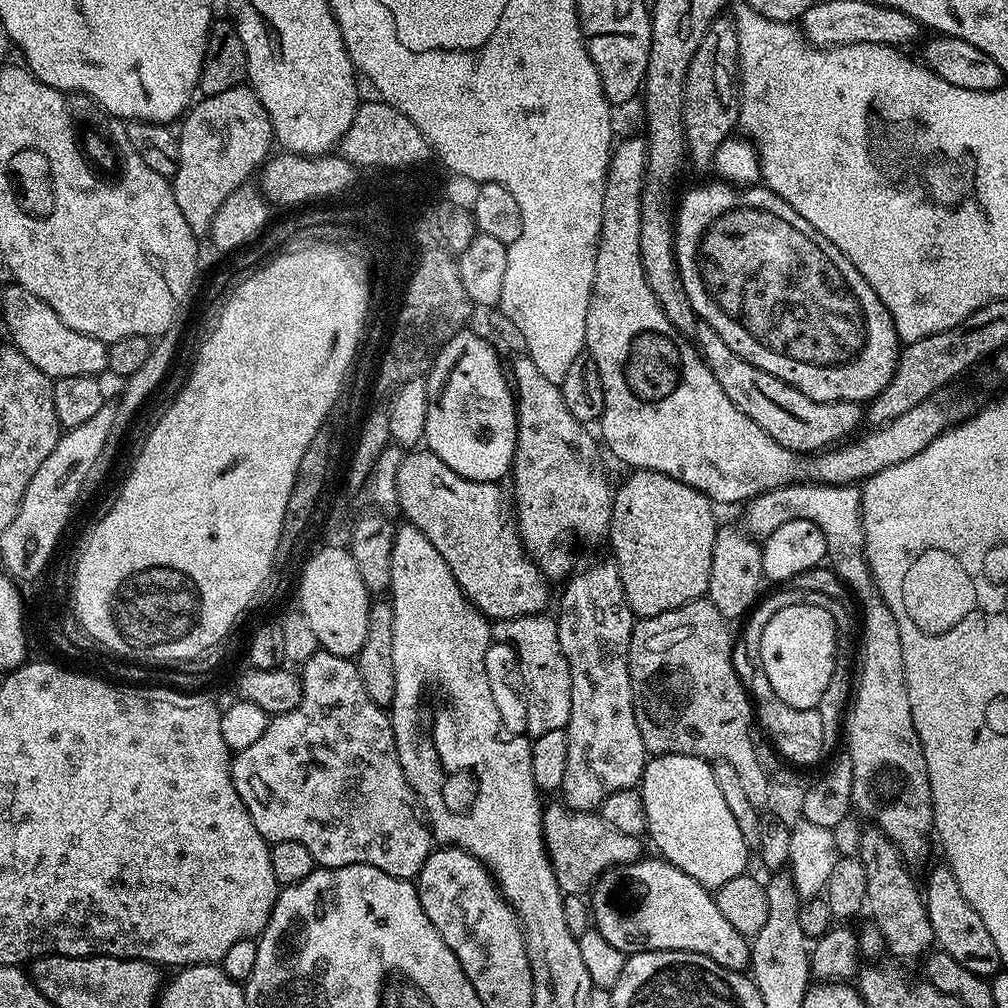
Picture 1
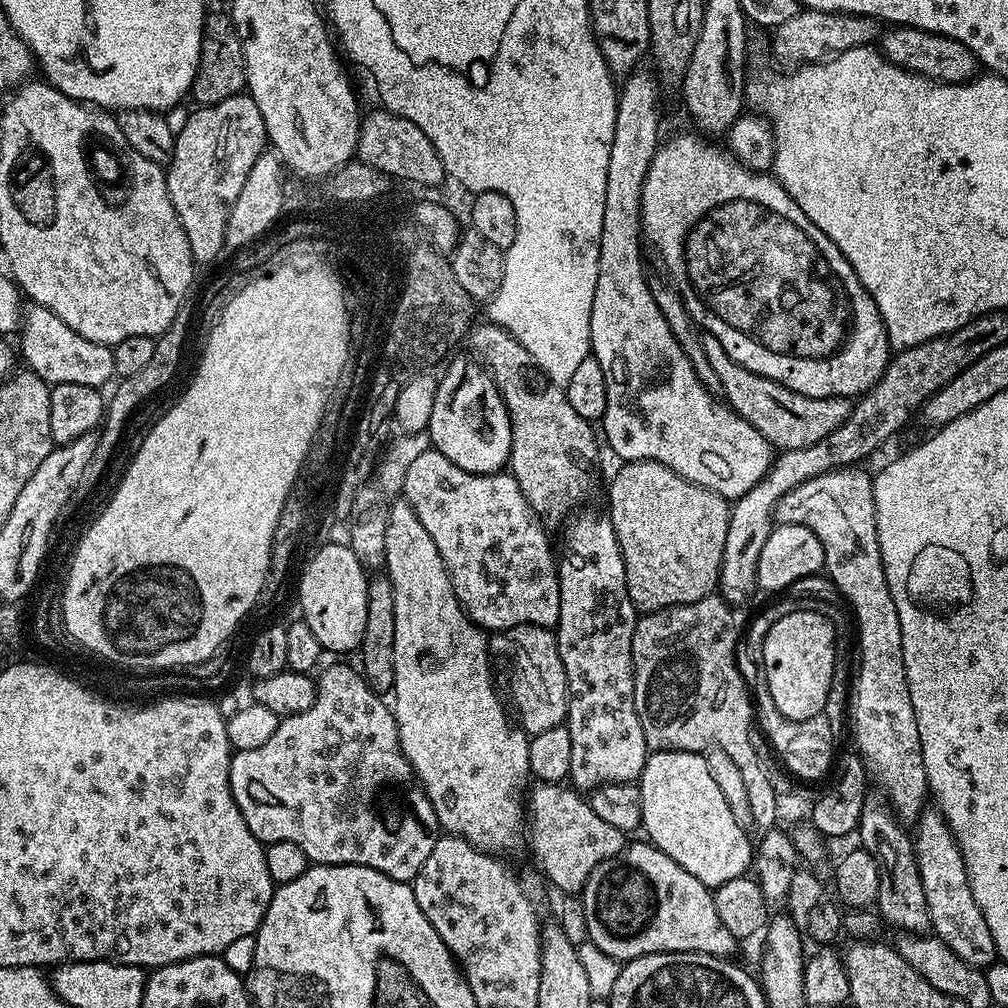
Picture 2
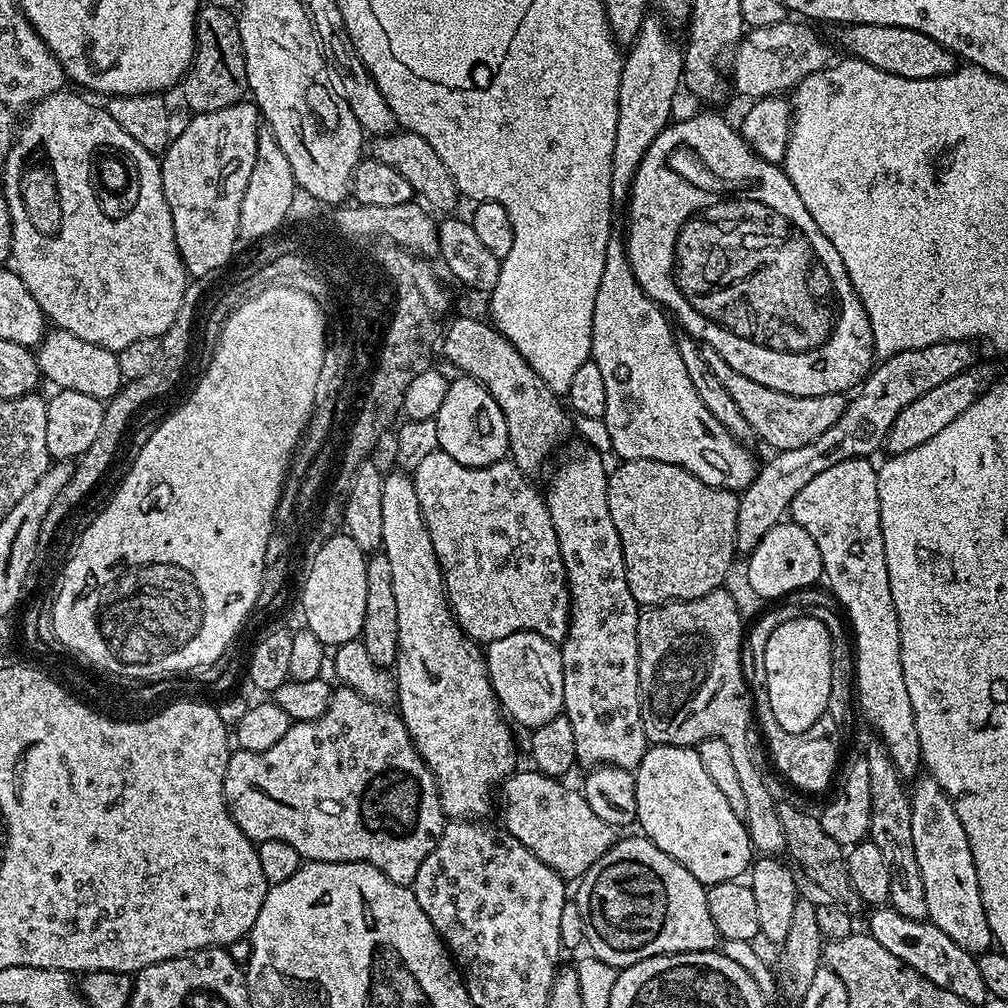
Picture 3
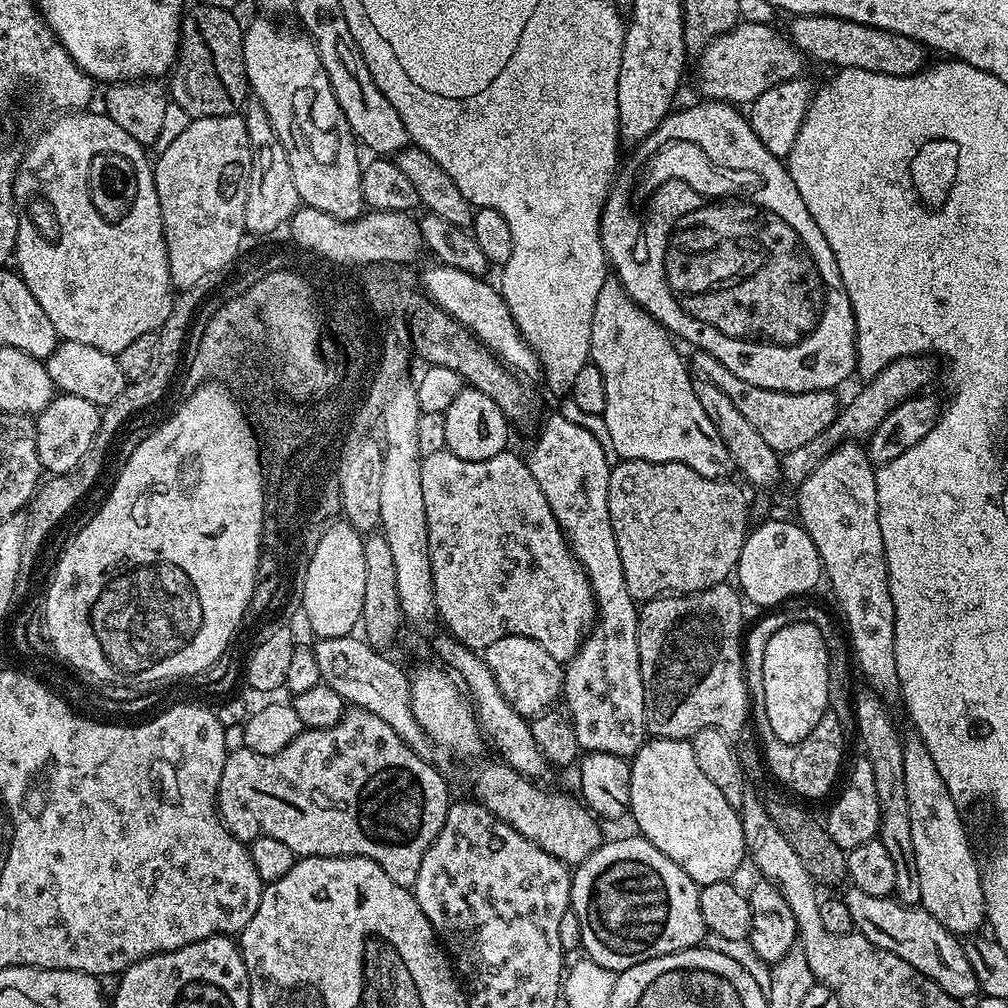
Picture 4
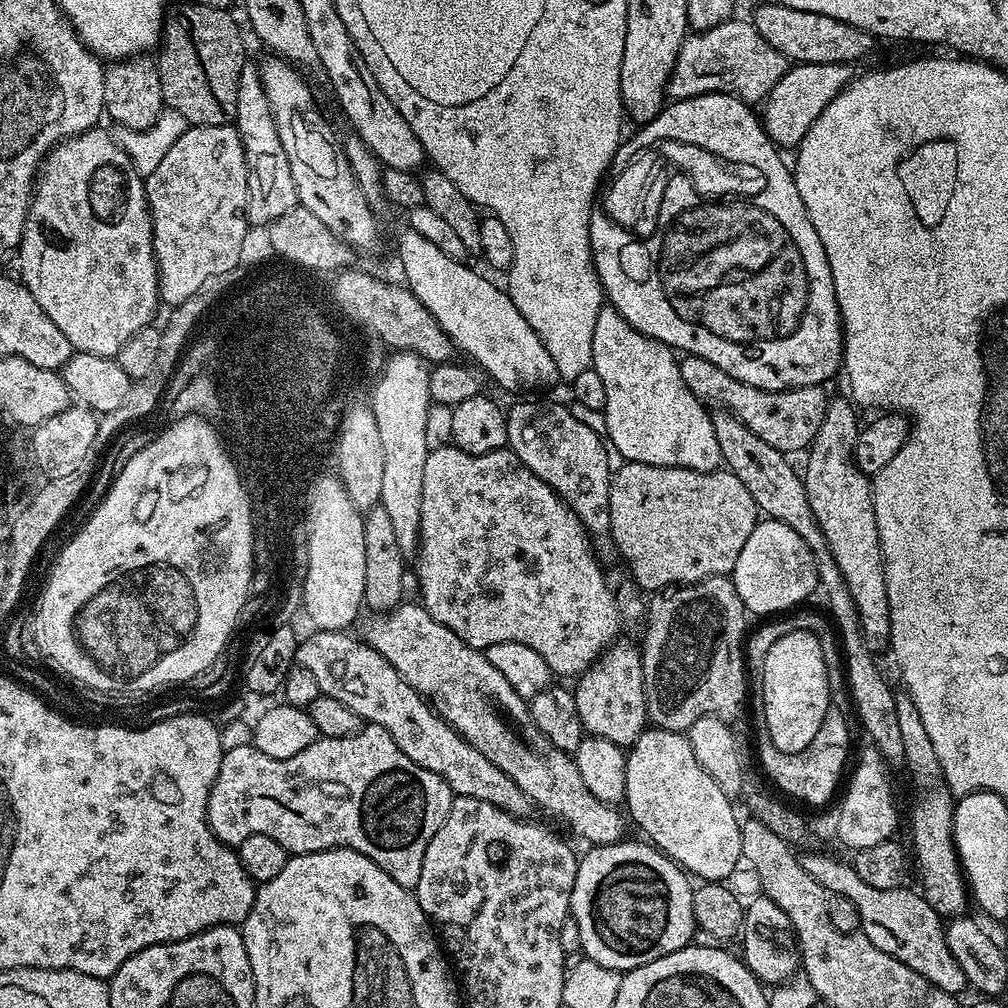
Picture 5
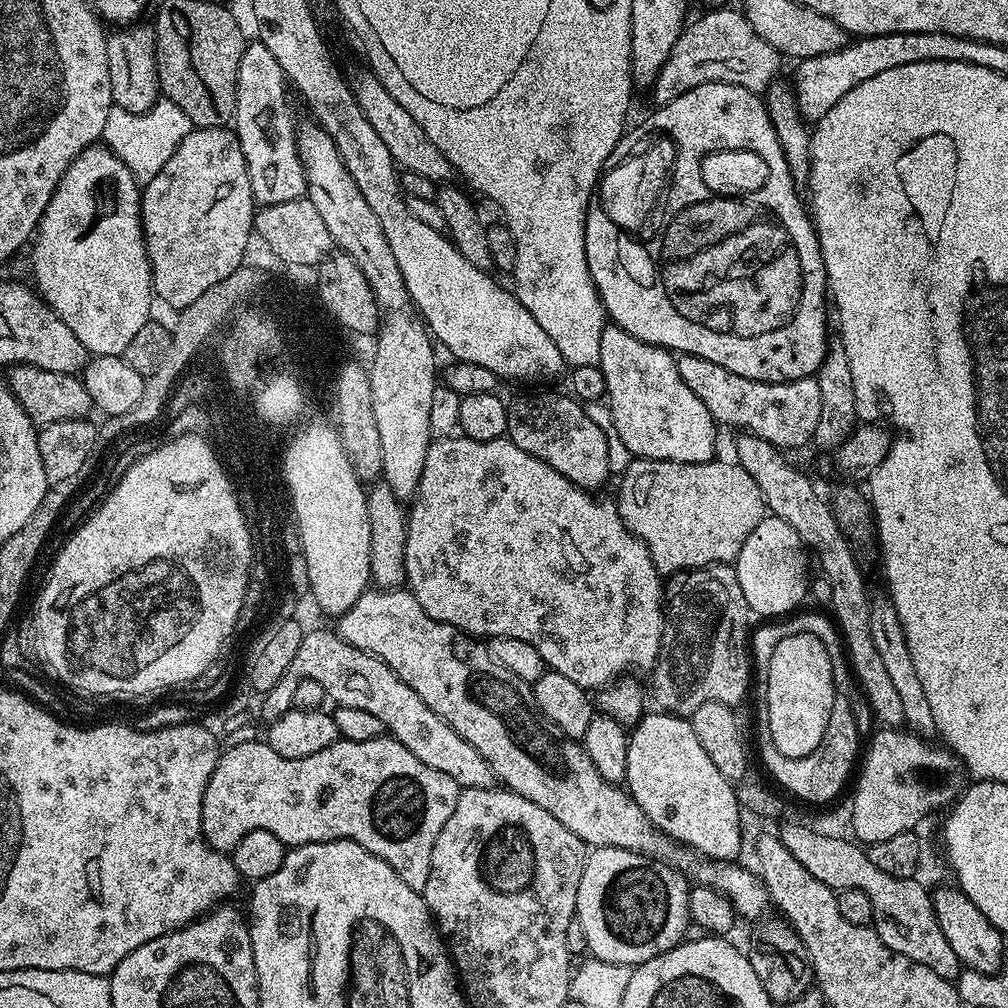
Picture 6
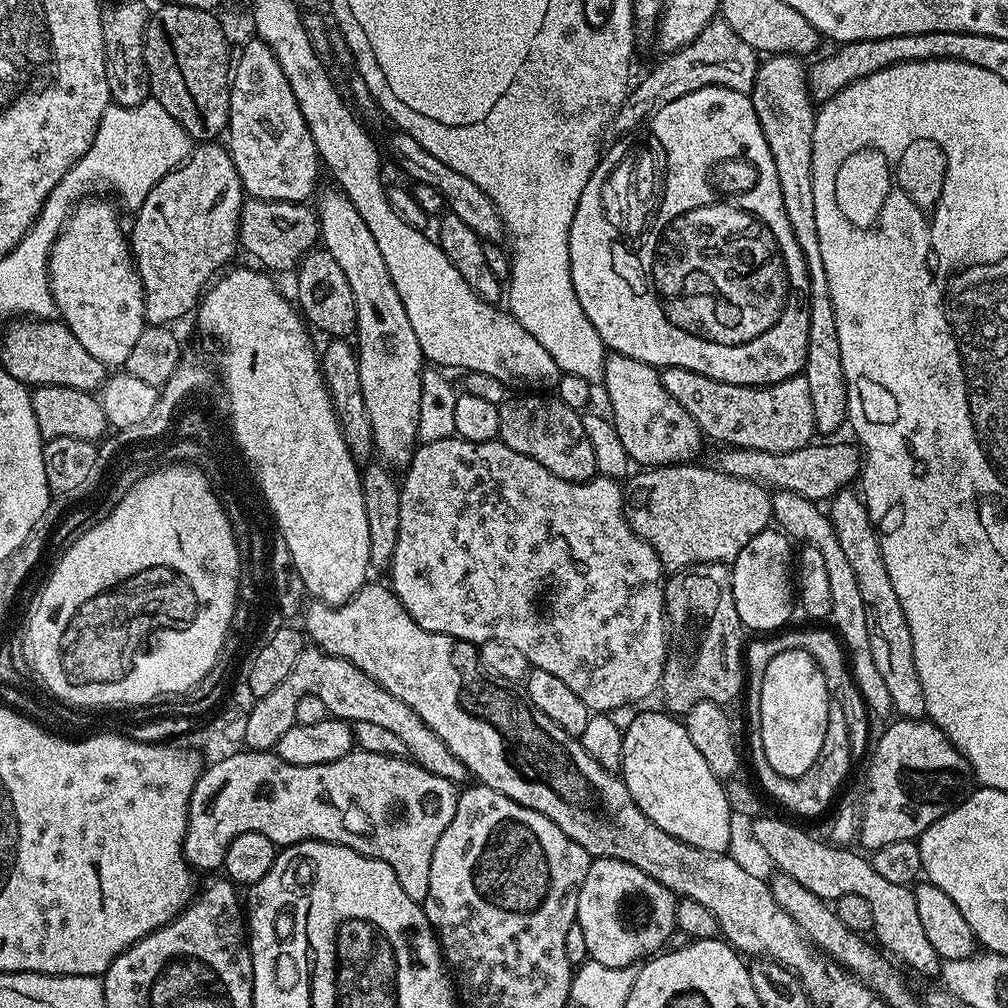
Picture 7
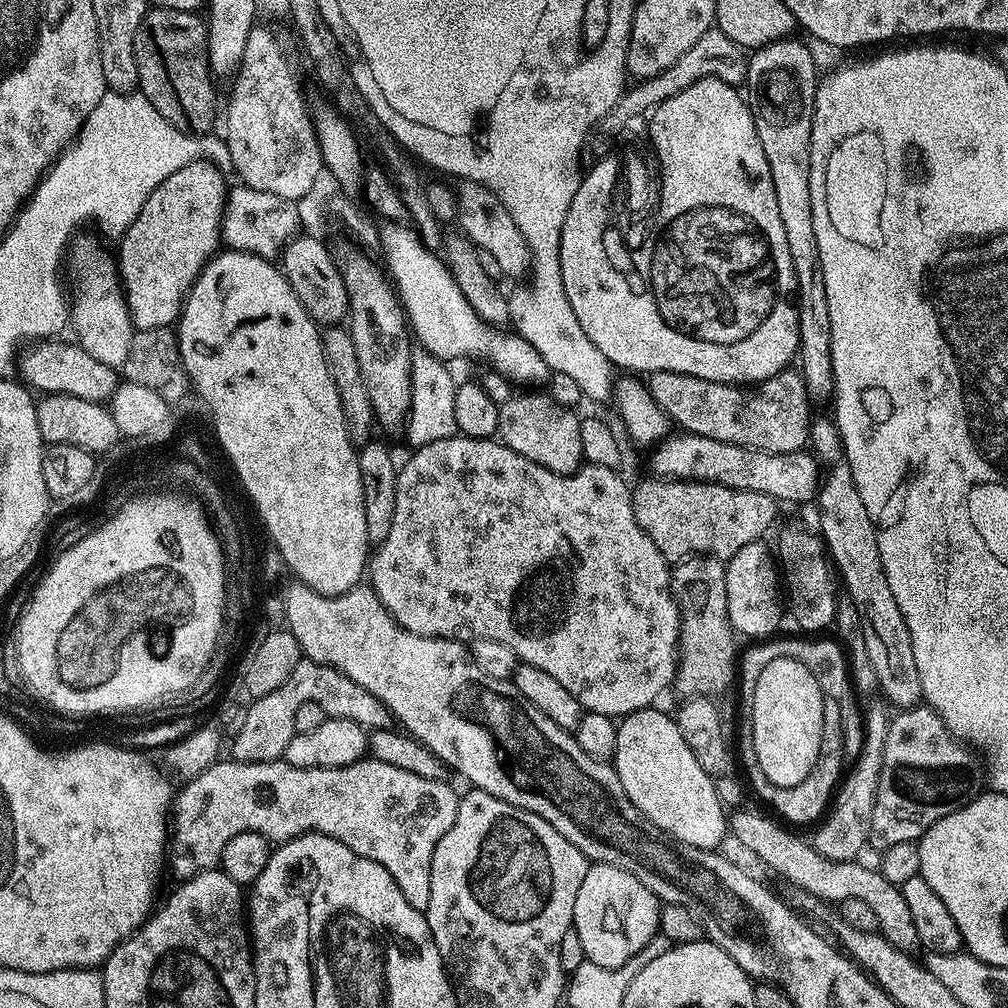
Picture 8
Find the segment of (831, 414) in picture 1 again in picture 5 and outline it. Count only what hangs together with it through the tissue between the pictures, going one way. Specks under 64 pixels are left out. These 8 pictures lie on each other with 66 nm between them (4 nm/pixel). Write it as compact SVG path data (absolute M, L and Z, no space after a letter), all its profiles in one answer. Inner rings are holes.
M684 354L679 357L678 363L682 382L686 382L689 390L701 402L731 412L747 428L754 430L754 434L758 434L762 442L770 442L770 446L774 446L779 452L803 453L818 434L818 426L822 426L822 418L826 414L826 406L830 399L829 393L824 393L823 387L788 388L784 392L771 392L758 386L750 386L746 382L738 382L738 378L730 378L726 370L714 366L714 362L706 362L706 358Z

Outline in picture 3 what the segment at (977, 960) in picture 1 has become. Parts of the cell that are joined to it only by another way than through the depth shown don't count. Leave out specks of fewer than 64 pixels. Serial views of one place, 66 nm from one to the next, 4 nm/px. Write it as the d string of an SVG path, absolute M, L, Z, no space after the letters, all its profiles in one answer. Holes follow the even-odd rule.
M917 775L914 783L910 788L910 830L914 833L914 858L918 858L918 870L926 890L928 920L942 934L958 942L962 950L973 954L989 951L994 941L982 906L974 854L970 854L970 842L966 830L962 830L962 822L958 822L952 797L944 793L933 776Z

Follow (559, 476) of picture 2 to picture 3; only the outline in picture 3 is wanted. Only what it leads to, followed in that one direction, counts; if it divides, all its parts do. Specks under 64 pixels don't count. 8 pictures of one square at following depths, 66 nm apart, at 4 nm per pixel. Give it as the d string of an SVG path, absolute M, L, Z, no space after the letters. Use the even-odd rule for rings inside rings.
M460 316L457 320L449 319L442 332L442 356L457 368L455 370L457 373L477 380L490 394L490 398L498 402L498 410L502 410L502 418L506 418L510 459L525 474L533 474L532 472L538 471L547 462L548 455L552 451L555 453L565 443L564 435L568 432L569 413L561 397L554 390L550 390L550 386L546 386L546 382L542 382L538 374L534 374L530 362L526 362L526 358L518 354L515 346L498 329L487 319L484 320L475 320L472 316Z

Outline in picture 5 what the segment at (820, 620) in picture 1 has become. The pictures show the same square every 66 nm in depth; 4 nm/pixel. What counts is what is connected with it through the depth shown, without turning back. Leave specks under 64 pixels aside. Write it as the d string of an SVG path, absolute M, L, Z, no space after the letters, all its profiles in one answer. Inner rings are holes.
M802 629L782 635L767 651L758 673L758 691L764 695L768 742L783 752L801 752L814 742L832 704L826 663L819 638Z

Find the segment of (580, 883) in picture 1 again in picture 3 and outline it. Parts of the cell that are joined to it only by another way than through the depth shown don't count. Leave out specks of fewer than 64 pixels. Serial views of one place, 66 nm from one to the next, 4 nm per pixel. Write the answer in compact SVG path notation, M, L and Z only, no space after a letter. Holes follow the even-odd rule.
M517 770L507 776L498 788L498 812L504 819L503 831L509 832L534 858L546 862L566 882L580 877L611 850L618 839L617 829L602 822L579 787L571 788L557 777L544 776L535 770Z

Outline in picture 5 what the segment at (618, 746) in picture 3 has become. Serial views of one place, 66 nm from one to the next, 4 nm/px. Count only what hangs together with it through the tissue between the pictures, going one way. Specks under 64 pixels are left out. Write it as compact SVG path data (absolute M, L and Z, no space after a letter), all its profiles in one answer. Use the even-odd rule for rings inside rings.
M532 398L521 399L524 400L521 404L507 409L507 447L568 503L568 508L574 510L589 537L607 537L610 533L608 507L614 468L608 465L609 449L601 433L596 433L586 421L579 420L564 404L539 404L528 399ZM625 638L608 645L574 684L574 702L578 702L578 718L585 733L601 736L621 746L631 746L649 723L642 652Z

